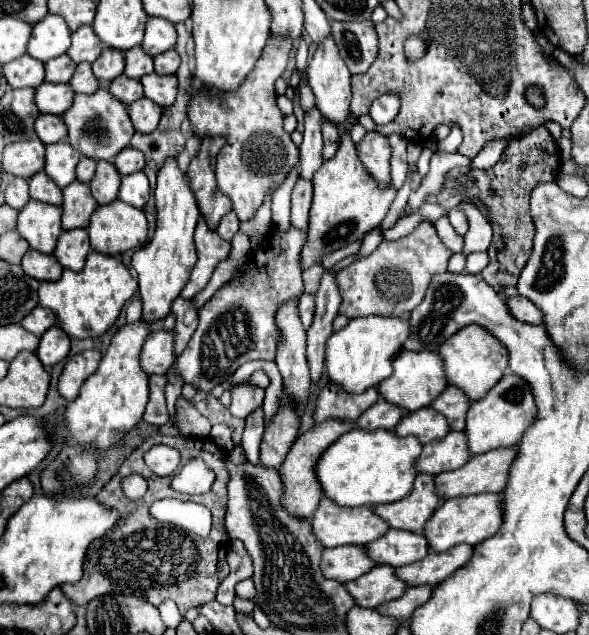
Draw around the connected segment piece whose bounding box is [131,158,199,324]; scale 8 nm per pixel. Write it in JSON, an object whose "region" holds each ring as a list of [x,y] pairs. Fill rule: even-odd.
{"region":[[[169,158],[165,166],[159,170],[155,204],[157,204],[157,230],[151,242],[147,242],[141,250],[137,250],[131,260],[131,266],[137,272],[139,294],[143,300],[141,320],[147,324],[163,320],[171,312],[173,300],[181,294],[191,274],[191,270],[187,268],[187,260],[191,260],[191,268],[197,260],[193,248],[193,230],[199,220],[197,202],[193,200],[193,192],[189,192],[189,184],[185,184],[185,172],[177,166],[175,158]]]}

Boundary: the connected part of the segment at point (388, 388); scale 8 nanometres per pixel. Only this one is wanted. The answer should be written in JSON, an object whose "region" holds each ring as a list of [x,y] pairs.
{"region":[[[401,350],[395,358],[393,358],[393,374],[383,380],[377,386],[381,398],[385,398],[387,402],[413,412],[419,410],[423,406],[429,406],[437,394],[441,394],[445,390],[445,372],[441,372],[441,356],[437,356],[437,352],[409,352],[409,350]]]}

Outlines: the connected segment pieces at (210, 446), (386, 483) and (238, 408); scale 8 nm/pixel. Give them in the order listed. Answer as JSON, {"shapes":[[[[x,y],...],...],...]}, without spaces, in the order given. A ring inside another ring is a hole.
{"shapes":[[[[151,436],[141,448],[137,448],[133,454],[127,456],[119,472],[109,480],[109,484],[97,494],[99,502],[119,500],[119,504],[125,504],[125,510],[131,510],[125,520],[113,526],[111,532],[107,532],[103,538],[95,540],[85,556],[83,562],[83,578],[77,584],[65,584],[61,586],[63,594],[75,602],[75,604],[87,604],[89,600],[117,592],[123,596],[137,596],[143,600],[149,600],[151,604],[161,604],[161,600],[173,600],[181,614],[185,614],[193,604],[211,602],[217,594],[217,586],[221,584],[221,562],[225,554],[225,546],[229,546],[229,538],[225,536],[225,508],[227,508],[227,496],[225,496],[225,464],[221,460],[225,458],[225,452],[215,446],[211,440],[205,438],[185,438],[185,436]],[[153,444],[169,444],[181,454],[191,454],[189,458],[201,458],[211,470],[215,470],[217,480],[211,486],[211,490],[203,496],[187,496],[173,492],[169,488],[169,478],[161,478],[151,474],[147,464],[143,462],[143,454]],[[129,474],[141,474],[149,482],[149,490],[143,498],[131,502],[123,496],[121,480]],[[159,498],[179,498],[179,500],[193,500],[201,502],[213,512],[213,528],[207,538],[199,538],[195,534],[189,534],[181,528],[171,528],[169,524],[161,524],[149,514],[149,506]]],[[[353,428],[345,432],[339,440],[335,440],[317,460],[315,464],[315,476],[321,484],[321,490],[327,498],[341,506],[377,506],[377,504],[389,504],[401,500],[401,496],[409,494],[409,488],[413,488],[413,480],[417,472],[413,472],[413,460],[419,456],[421,444],[417,438],[399,438],[391,430],[377,430],[377,432],[365,432],[361,428]]],[[[237,384],[231,388],[231,414],[237,418],[247,418],[253,408],[259,408],[263,404],[265,390],[255,384]]]]}

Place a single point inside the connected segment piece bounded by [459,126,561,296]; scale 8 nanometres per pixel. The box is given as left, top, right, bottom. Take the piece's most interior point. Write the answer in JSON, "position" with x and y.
{"position":[505,189]}

